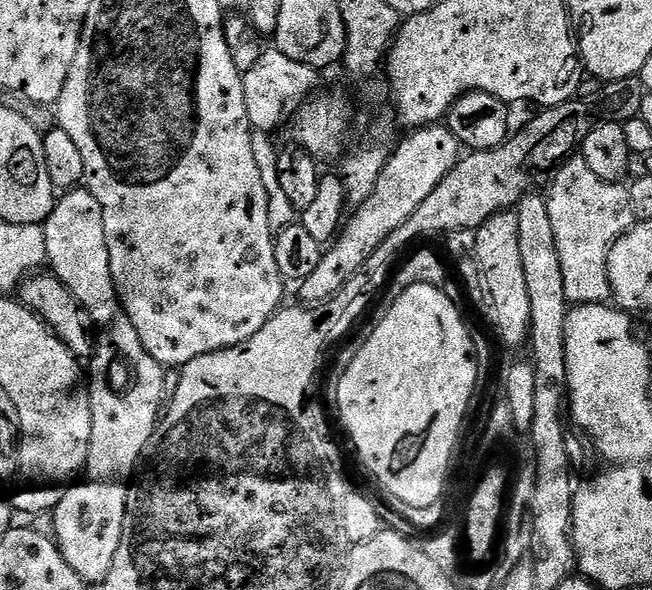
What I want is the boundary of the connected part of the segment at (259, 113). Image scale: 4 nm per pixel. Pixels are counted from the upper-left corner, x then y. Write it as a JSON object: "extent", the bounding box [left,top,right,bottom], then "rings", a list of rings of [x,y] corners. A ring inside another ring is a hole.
{"extent":[242,47,317,133],"rings":[[[269,47],[249,68],[242,72],[244,93],[246,94],[246,114],[255,130],[275,133],[275,128],[284,120],[284,115],[295,109],[305,98],[313,95],[312,87],[316,84],[317,69],[306,66],[302,62],[294,62],[294,58],[286,58],[275,48]]]}

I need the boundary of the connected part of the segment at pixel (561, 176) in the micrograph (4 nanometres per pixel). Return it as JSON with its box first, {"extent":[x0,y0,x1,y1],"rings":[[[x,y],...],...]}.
{"extent":[546,158,634,302],"rings":[[[582,158],[563,161],[552,178],[546,199],[566,298],[569,302],[607,301],[612,296],[610,278],[607,277],[608,251],[634,224],[627,187],[598,178]]]}

